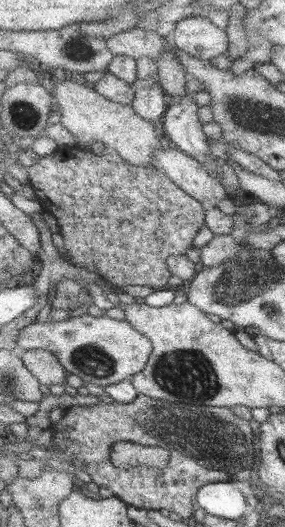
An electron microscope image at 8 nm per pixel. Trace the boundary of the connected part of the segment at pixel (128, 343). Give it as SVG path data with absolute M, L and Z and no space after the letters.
M84 311L74 313L67 321L36 321L20 331L16 343L19 352L34 349L51 351L69 373L76 374L84 383L94 383L103 388L139 374L153 352L152 340L139 333L128 321L104 315L92 317Z

